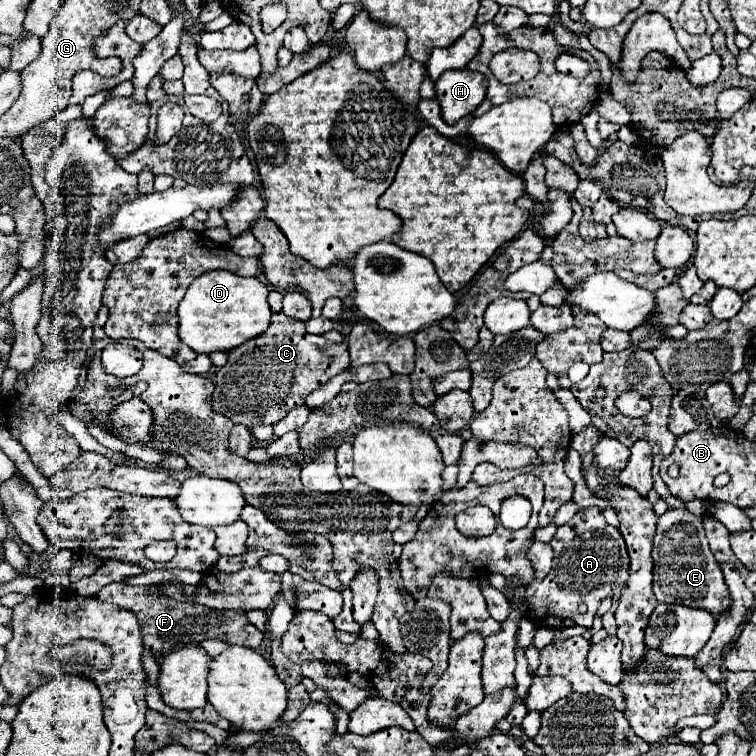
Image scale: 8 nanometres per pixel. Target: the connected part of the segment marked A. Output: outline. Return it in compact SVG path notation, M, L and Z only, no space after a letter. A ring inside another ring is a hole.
M581 508L575 518L557 528L549 542L555 550L553 568L543 580L533 580L527 590L527 616L537 628L591 628L593 616L605 596L615 596L623 590L629 578L629 554L621 532L605 522L601 508ZM579 604L587 604L587 612L579 614Z

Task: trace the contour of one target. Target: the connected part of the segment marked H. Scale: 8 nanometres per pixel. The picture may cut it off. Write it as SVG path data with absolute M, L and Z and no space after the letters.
M449 70L435 82L435 96L447 124L469 116L485 98L487 78L471 70Z

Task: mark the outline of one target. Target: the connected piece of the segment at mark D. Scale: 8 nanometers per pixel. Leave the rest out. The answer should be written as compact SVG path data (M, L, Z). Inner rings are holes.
M213 270L201 274L189 286L179 304L179 336L199 354L229 352L243 342L261 336L271 322L271 308L267 304L267 286L259 278L241 278L227 270Z

